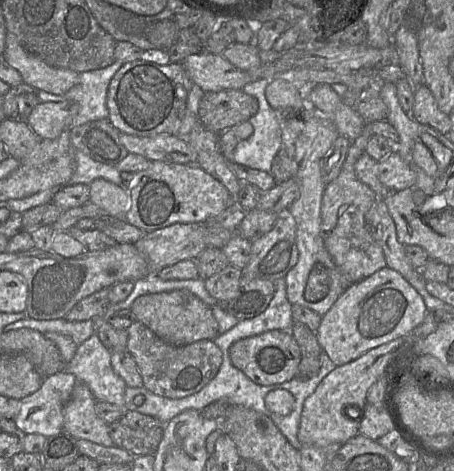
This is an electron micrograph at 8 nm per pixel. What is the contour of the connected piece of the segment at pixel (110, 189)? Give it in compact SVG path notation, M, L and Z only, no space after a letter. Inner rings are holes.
M95 179L90 185L89 202L103 209L105 214L124 218L131 207L131 197L127 189L105 179Z

